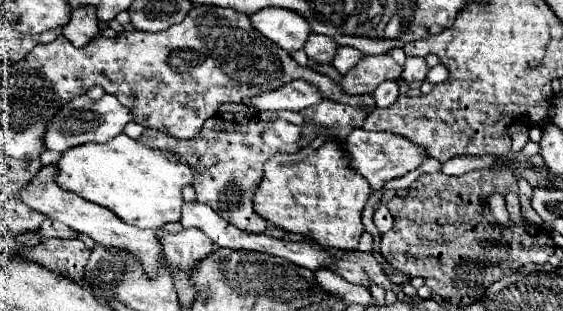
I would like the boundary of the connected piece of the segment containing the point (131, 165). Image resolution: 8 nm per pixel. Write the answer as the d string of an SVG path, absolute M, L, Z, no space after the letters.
M125 134L115 136L105 144L83 144L77 148L69 148L63 152L61 160L57 162L57 168L59 168L59 176L57 176L59 188L65 188L67 192L75 192L77 196L93 204L109 208L115 216L137 228L163 228L167 222L179 222L181 204L183 204L181 190L183 186L193 182L191 168L179 162L171 152L143 146L141 142Z

